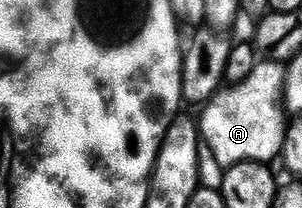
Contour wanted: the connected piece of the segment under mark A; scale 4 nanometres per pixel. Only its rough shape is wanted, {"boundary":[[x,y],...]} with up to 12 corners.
{"boundary":[[264,59],[217,92],[199,130],[219,168],[270,163],[286,130],[285,68]]}

